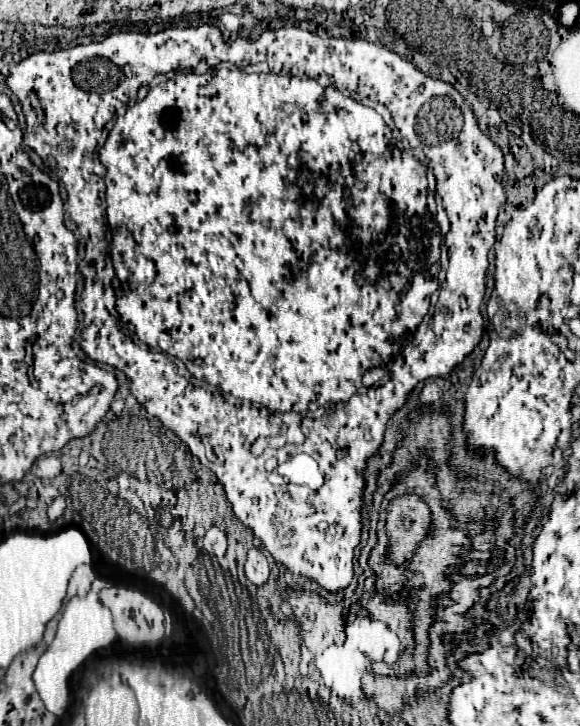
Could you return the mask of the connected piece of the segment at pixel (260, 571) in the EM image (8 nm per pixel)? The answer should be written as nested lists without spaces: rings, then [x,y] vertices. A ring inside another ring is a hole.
[[[255,547],[247,551],[245,575],[255,585],[263,585],[267,581],[267,577],[269,577],[269,565],[267,565],[267,557],[263,555],[263,551],[259,551]]]

